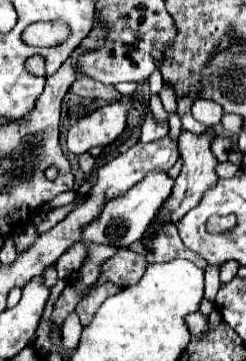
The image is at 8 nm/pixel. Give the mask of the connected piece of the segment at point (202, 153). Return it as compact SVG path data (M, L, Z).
M186 129L182 131L182 135L178 139L178 149L180 149L180 157L184 161L184 167L182 167L178 179L174 181L174 191L172 191L170 199L164 203L164 209L162 209L162 215L160 215L162 221L168 221L168 219L178 221L192 207L196 207L200 203L204 191L218 181L216 171L214 171L214 167L218 165L218 161L216 161L214 153L212 153L212 141L214 141L214 137L216 135L212 133L212 129L206 129L204 133L190 133Z

